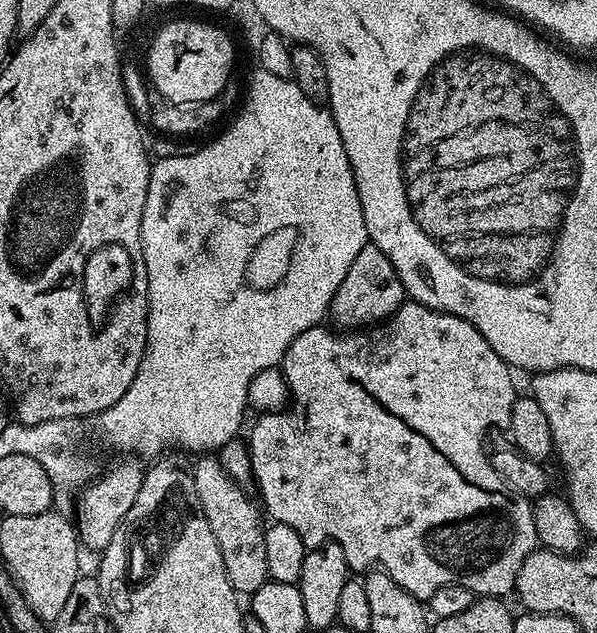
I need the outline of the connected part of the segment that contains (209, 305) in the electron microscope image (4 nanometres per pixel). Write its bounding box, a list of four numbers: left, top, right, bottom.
[96,69,368,457]

